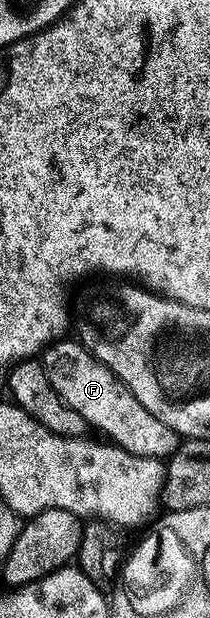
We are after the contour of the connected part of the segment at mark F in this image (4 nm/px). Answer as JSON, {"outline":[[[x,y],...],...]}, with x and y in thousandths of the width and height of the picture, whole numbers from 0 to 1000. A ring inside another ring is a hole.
{"outline":[[[267,550],[205,568],[195,591],[214,608],[233,608],[233,621],[290,641],[290,647],[348,667],[386,667],[419,691],[476,696],[495,710],[524,712],[595,731],[690,738],[695,741],[810,743],[862,720],[857,704],[833,701],[805,686],[767,686],[633,634],[524,599],[495,586],[476,586],[390,552],[319,553]]]}

